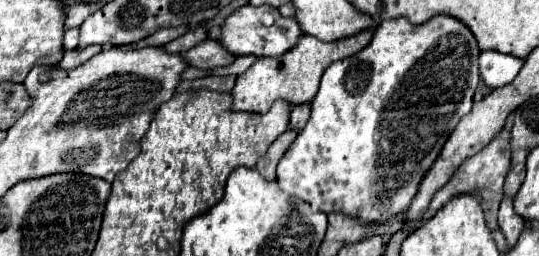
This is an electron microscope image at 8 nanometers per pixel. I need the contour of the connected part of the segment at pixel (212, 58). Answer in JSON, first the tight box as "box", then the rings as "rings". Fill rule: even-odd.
{"box":[183,39,235,69],"rings":[[[205,39],[201,41],[201,45],[191,47],[191,51],[183,53],[187,65],[197,67],[197,69],[213,69],[213,67],[223,67],[223,65],[231,65],[235,55],[231,57],[231,53],[227,53],[217,41]]]}

